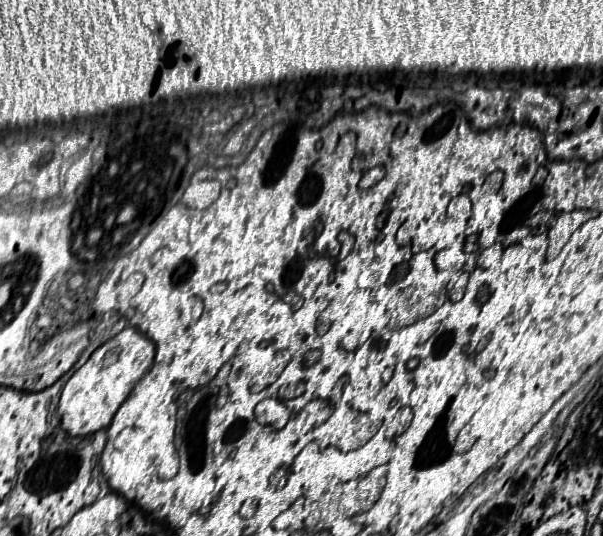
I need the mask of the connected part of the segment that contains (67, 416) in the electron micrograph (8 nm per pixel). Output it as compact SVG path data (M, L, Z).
M127 326L115 338L99 346L91 354L91 358L69 378L61 392L57 414L63 430L69 436L89 436L97 430L107 428L133 386L151 368L153 358L155 344L133 326Z

